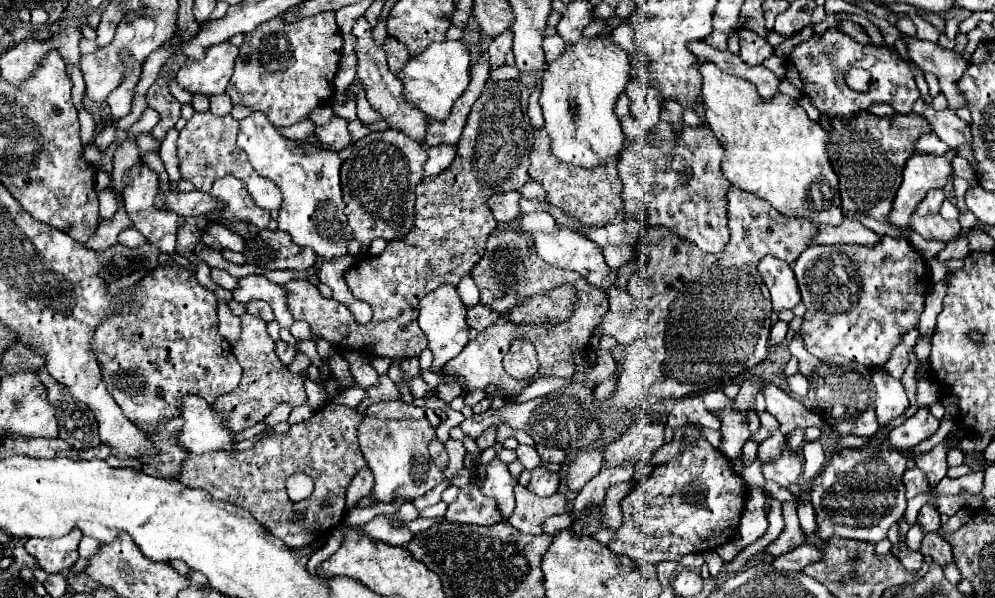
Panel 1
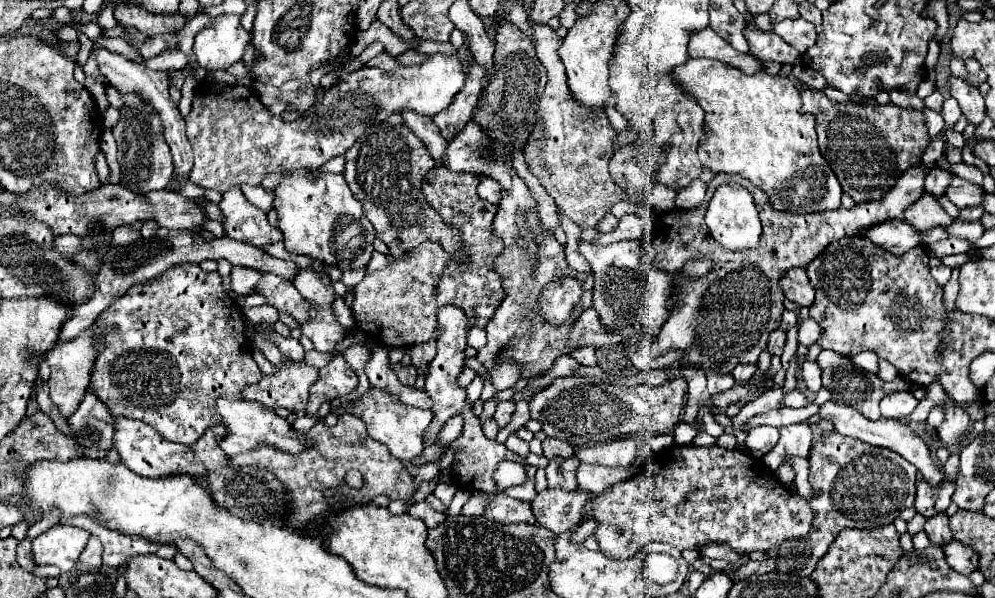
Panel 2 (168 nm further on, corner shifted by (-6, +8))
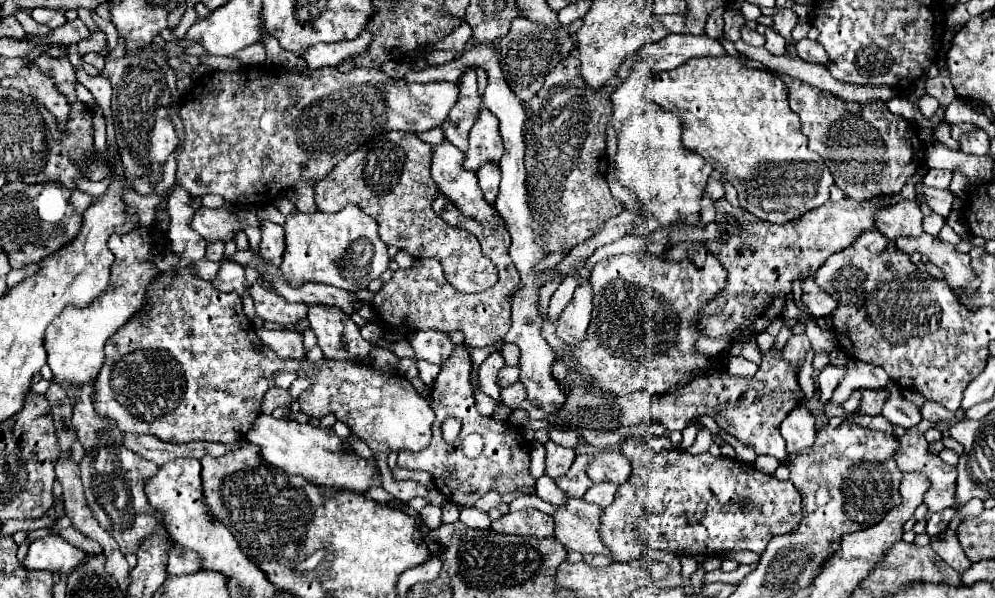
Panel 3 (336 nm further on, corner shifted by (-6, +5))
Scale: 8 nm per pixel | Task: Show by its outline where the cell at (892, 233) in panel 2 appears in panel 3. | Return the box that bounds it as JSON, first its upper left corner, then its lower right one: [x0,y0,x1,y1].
[896,233,978,293]

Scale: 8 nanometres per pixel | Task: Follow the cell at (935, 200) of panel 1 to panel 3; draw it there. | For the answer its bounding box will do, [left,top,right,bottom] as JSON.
[924,169,952,189]

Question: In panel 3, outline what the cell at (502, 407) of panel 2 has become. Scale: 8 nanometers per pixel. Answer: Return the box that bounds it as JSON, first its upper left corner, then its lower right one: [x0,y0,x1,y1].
[502,381,526,407]

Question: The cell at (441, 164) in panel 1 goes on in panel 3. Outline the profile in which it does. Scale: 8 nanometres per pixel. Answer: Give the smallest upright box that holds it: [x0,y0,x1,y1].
[464,109,502,171]

